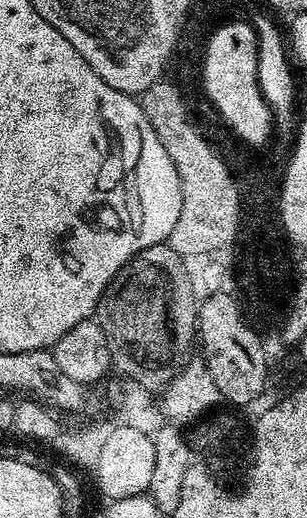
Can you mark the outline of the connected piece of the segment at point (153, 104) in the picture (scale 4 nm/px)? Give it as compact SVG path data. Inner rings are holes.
M153 87L153 90L140 94L139 102L159 141L163 141L163 149L167 149L167 157L171 157L181 182L179 221L175 221L175 229L171 229L168 246L173 248L176 255L199 251L211 253L211 248L232 238L233 227L236 226L237 198L233 184L212 151L197 139L198 128L191 123L190 114L182 114L181 100L172 87Z

